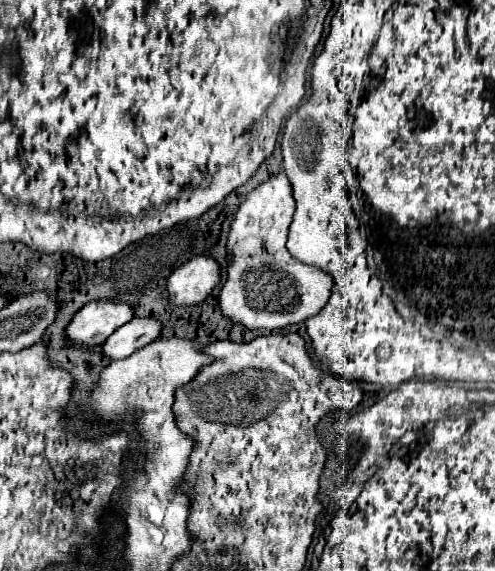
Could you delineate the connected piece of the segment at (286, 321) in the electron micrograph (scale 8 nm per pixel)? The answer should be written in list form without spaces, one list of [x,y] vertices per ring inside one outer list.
[[[284,173],[264,181],[240,205],[228,237],[228,281],[220,289],[222,313],[248,329],[280,329],[306,321],[326,305],[332,279],[324,271],[300,263],[286,249],[288,227],[294,215],[292,187]]]

